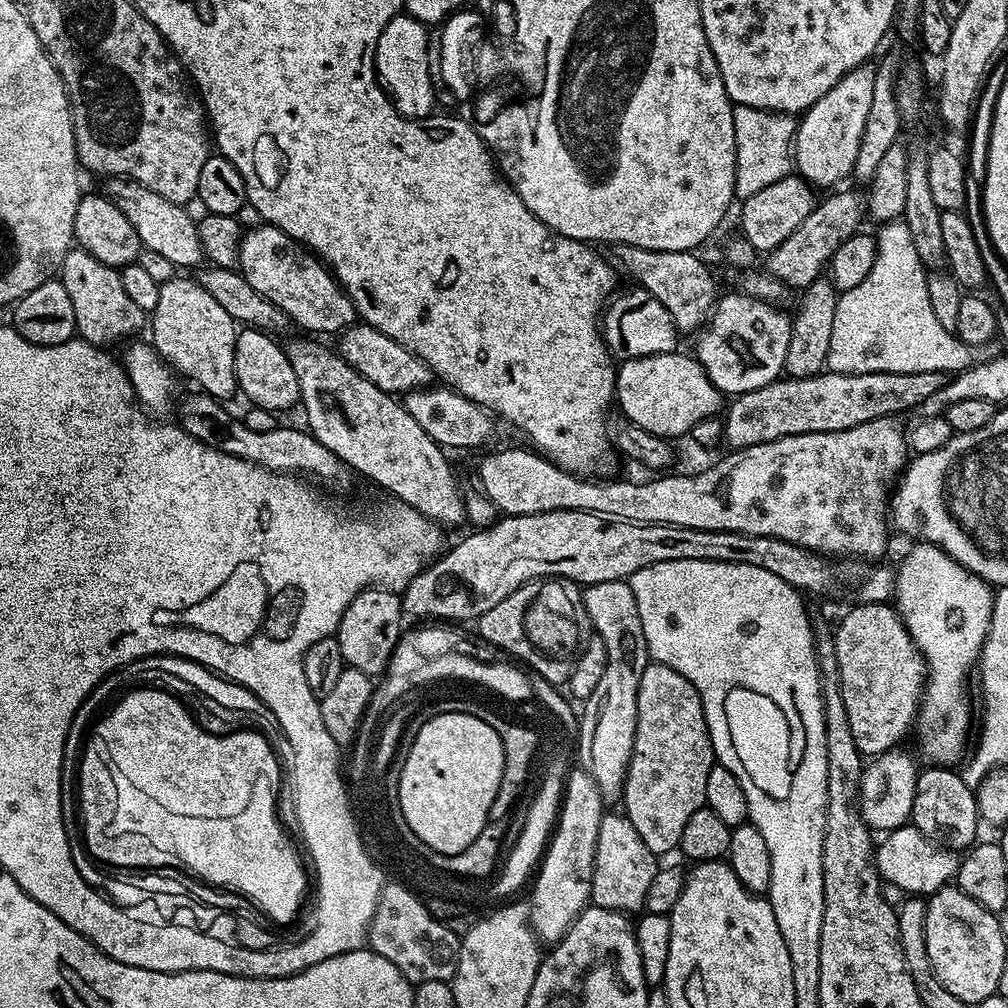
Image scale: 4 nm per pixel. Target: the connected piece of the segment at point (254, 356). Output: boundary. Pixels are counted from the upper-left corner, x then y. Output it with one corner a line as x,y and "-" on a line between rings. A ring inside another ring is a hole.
244,328
236,333
236,387
252,404
265,408
268,412
284,412
287,408
300,404
300,387
294,374
294,366
290,366
288,356
283,347
275,344
273,337
267,332
259,332
257,328

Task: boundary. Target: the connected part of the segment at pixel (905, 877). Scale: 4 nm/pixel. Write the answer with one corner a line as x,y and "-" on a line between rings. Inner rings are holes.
910,822
894,828
874,848
874,863
883,883
893,883
904,894
927,898
945,887
960,869
961,857
951,848
941,848
926,838

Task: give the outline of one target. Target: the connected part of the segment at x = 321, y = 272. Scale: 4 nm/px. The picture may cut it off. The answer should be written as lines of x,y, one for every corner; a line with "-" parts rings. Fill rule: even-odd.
264,222
259,227
250,228
245,231
242,242
240,243
240,262
238,265
238,271
240,275
246,278
246,282
250,282
250,286
254,286
254,290
258,290
258,294
262,294
262,298
270,298
270,302
274,302
274,306
278,306
278,310
282,310
288,315
289,321
293,325
296,324
300,328
305,328
305,333
308,334
320,334
316,332
333,332
333,334
339,334
344,332
350,325
357,323
358,313
356,311
356,305
353,304
352,299
348,297
348,293
340,287
340,281
336,279
335,275
309,249
305,248
300,241
295,240
287,236
280,228
275,228
273,224

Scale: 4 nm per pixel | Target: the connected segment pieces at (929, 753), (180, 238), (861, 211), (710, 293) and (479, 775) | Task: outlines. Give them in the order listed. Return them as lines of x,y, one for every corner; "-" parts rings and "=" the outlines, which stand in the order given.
920,542
912,546
895,574
894,607
926,661
924,699
914,725
916,740
928,762
956,766
965,759
964,747
970,744
968,731
974,728
974,700
968,697
968,675
973,675
977,667
990,630
994,588
978,574
966,570
966,566
954,562
939,544
=
112,178
105,184
108,185
102,188
103,195
120,205
122,214
126,214
126,219
130,221
130,226
138,230
138,238
144,248
162,254
180,270
192,267
195,269
204,260
204,250
202,242
198,240
197,225
190,218
190,214
186,214
183,204
175,204
170,202
170,198
162,198
162,194
154,194
154,190
142,186
137,180
=
833,191
831,194
833,196
828,196
819,201
817,203
816,208
814,211
812,211
810,214
806,214
806,222
802,222
802,226
798,226
798,230
794,230
794,234
790,234
790,238
786,238
786,242
782,242
782,246
778,246
774,249
773,252
767,253
766,260
768,260
768,264
766,264
766,270
770,275
772,275
774,278
778,278
783,282
785,286
788,287
790,290
803,290
810,286
811,283
814,283
816,279
820,278
822,276
822,273
827,269
829,260
832,259
832,255
835,254
835,252
838,250
838,246
842,246
842,242
846,242
848,239
850,239
851,236
855,236
857,232
861,231
862,225
860,224
863,222
863,220
866,220
866,200
863,195
860,196
856,192
836,192
=
617,244
610,252
615,267
623,275
625,272
626,275
633,276
639,287
658,298
658,302
662,302
662,306
670,310
670,318
674,318
676,328
681,334
699,333
707,324
718,299
716,280
696,255
695,251
646,250
629,244
=
444,713
430,718
403,753
397,798
410,828
442,855
456,855
482,834
503,776
503,744
481,718

